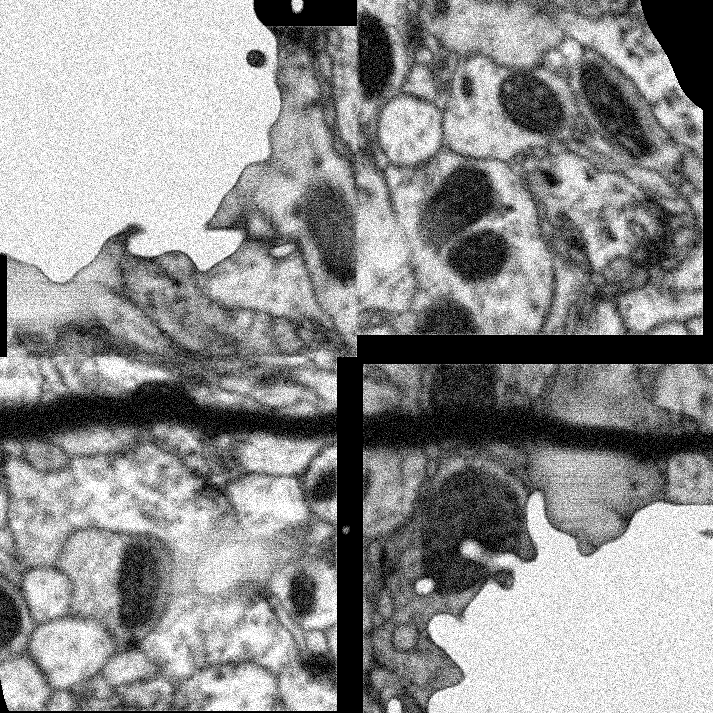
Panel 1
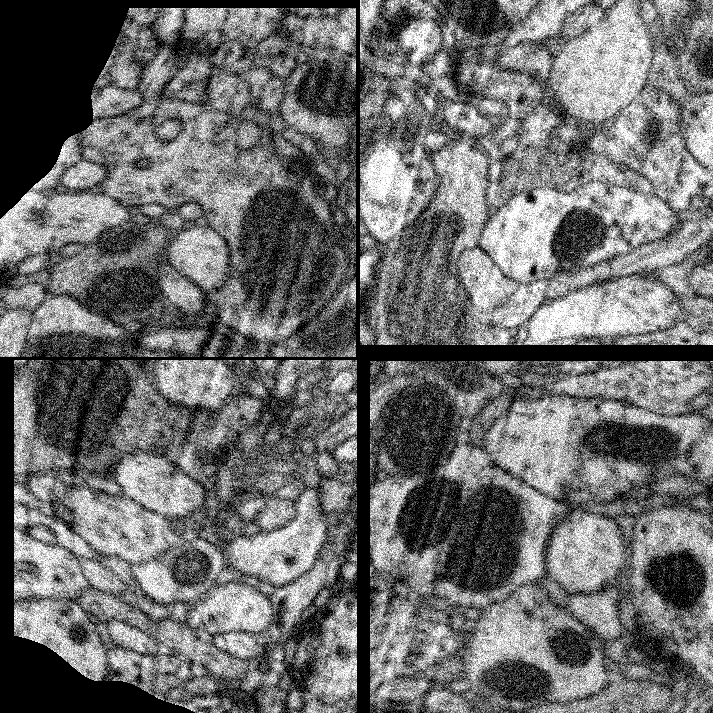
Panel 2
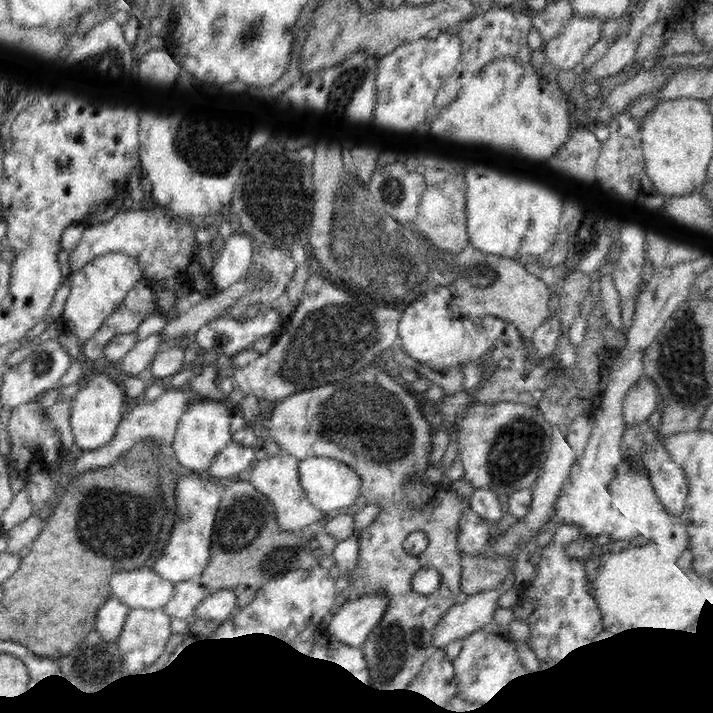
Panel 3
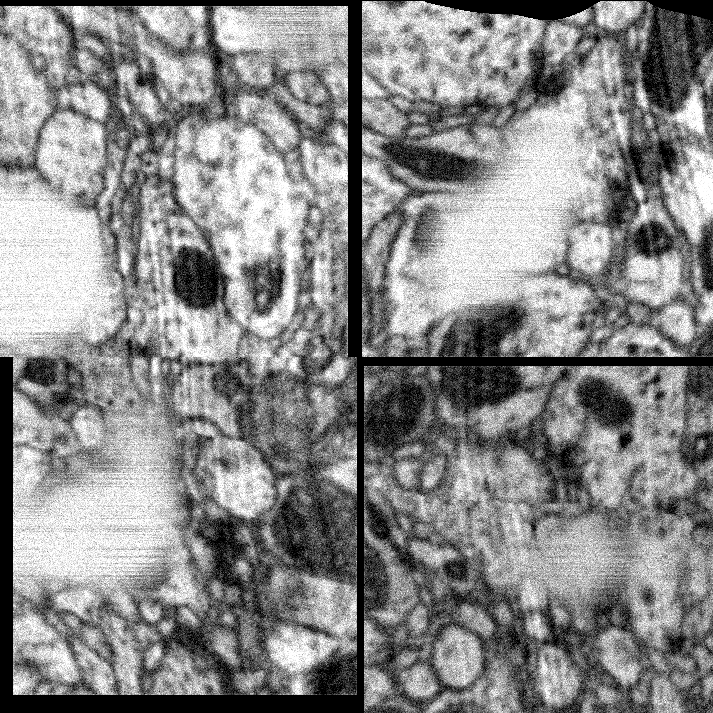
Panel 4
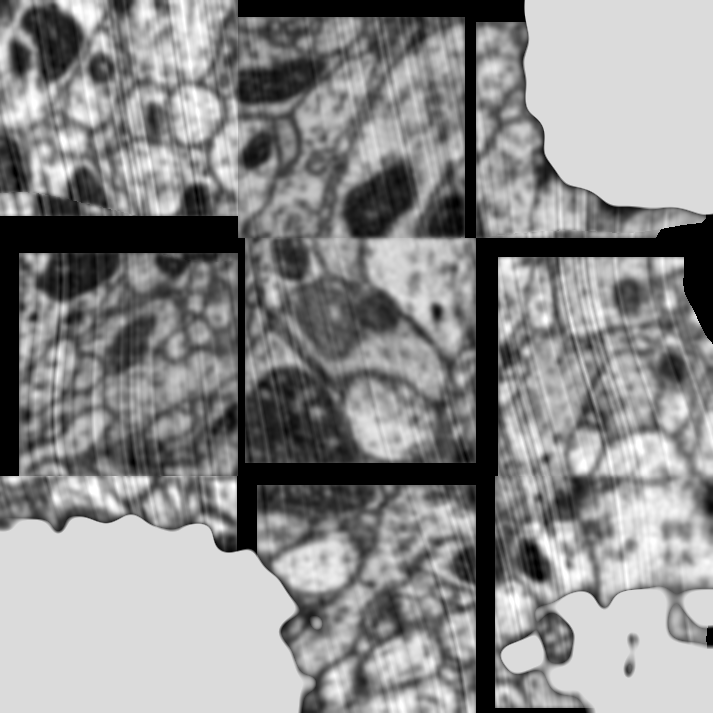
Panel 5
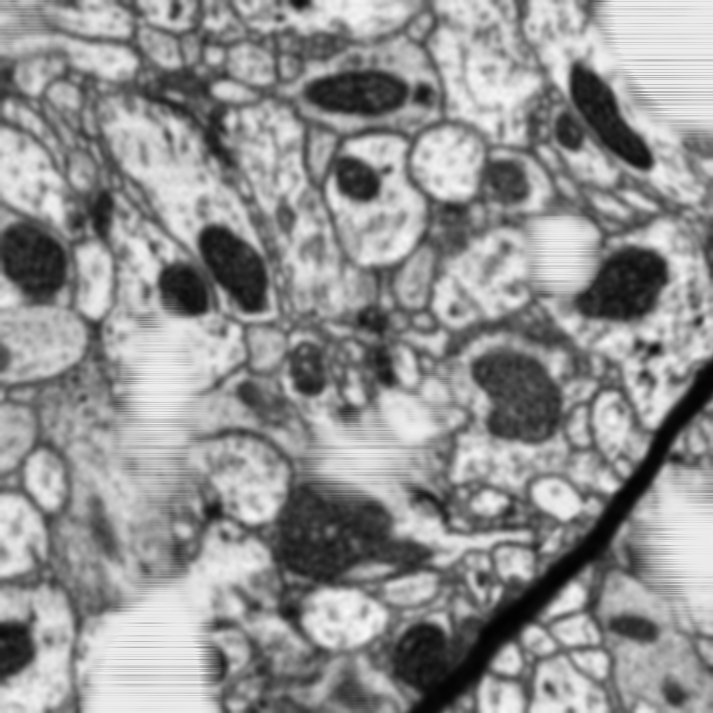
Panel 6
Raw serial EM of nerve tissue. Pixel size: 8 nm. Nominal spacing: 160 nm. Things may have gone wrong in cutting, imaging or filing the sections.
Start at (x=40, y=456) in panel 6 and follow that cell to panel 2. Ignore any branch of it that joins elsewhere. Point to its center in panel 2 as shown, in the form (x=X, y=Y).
(x=419, y=41)

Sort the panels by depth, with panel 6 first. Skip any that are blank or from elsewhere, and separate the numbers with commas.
6, 5, 4, 3, 2, 1

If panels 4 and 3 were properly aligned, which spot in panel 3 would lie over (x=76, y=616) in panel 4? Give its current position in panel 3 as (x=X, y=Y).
(x=548, y=553)

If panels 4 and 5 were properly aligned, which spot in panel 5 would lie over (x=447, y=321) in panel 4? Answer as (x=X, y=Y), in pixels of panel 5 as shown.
(x=218, y=192)

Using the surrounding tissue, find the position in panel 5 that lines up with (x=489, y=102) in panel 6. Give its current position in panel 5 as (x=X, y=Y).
(x=169, y=55)

